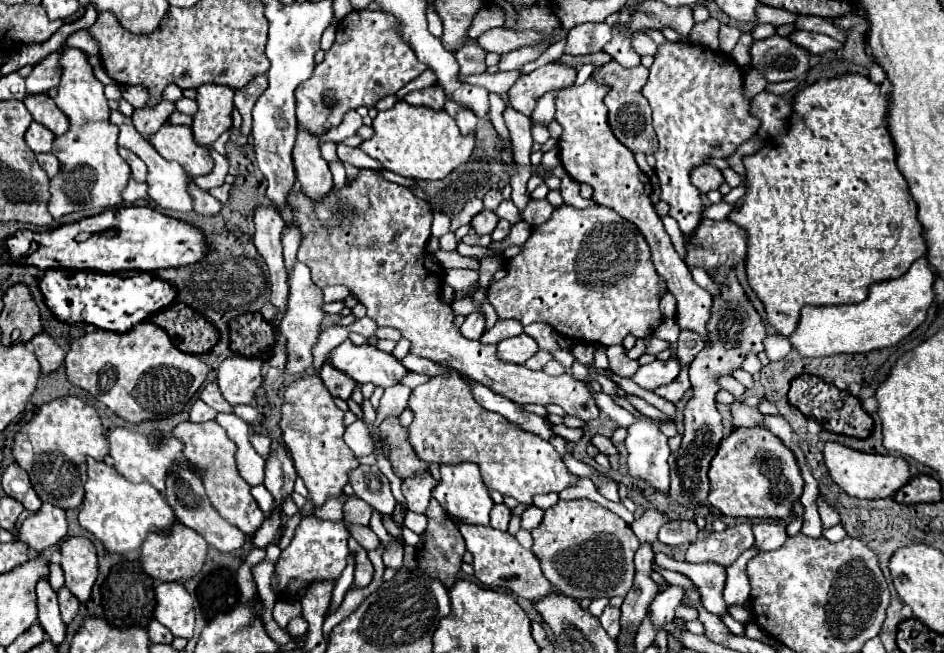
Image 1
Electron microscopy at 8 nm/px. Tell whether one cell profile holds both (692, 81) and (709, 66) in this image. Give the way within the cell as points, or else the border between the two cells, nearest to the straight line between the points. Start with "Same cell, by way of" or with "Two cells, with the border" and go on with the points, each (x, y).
Same cell, by way of (694, 83)

